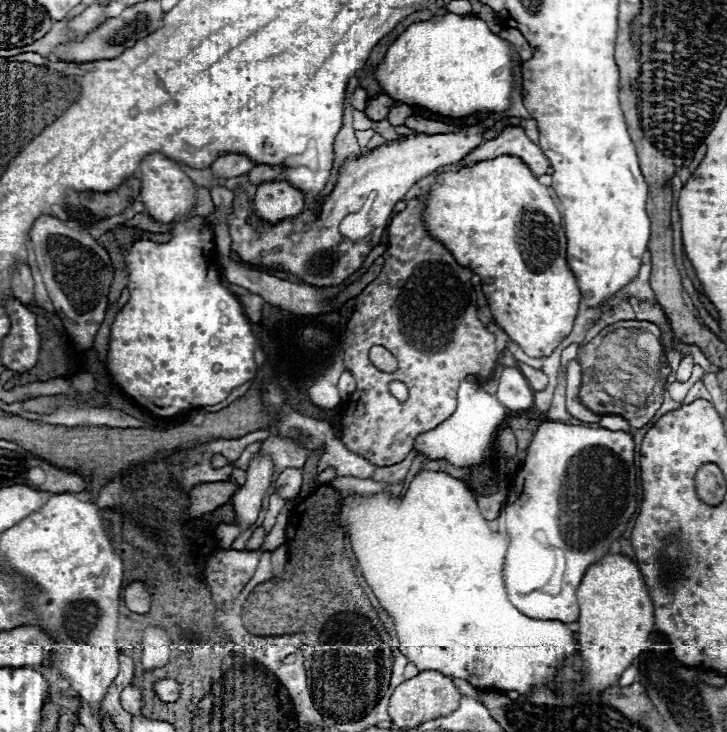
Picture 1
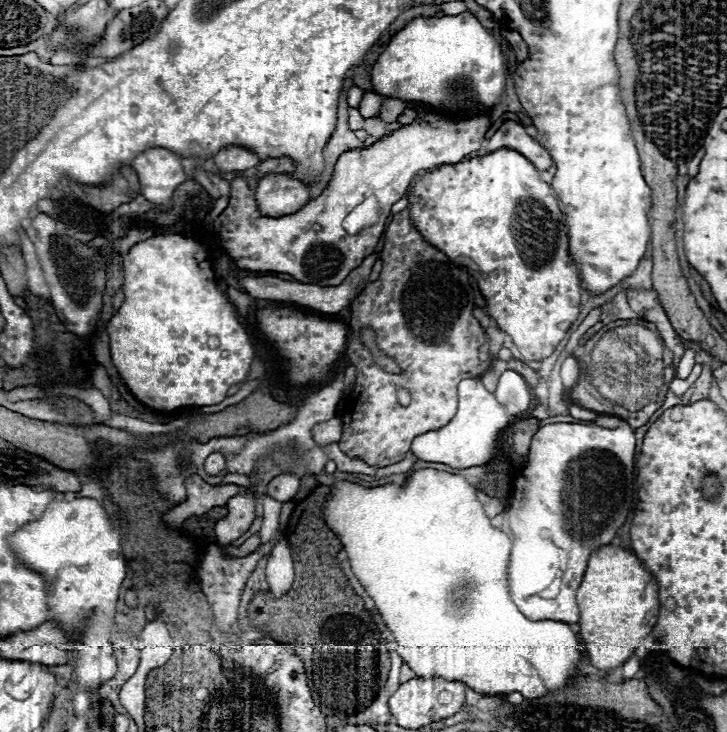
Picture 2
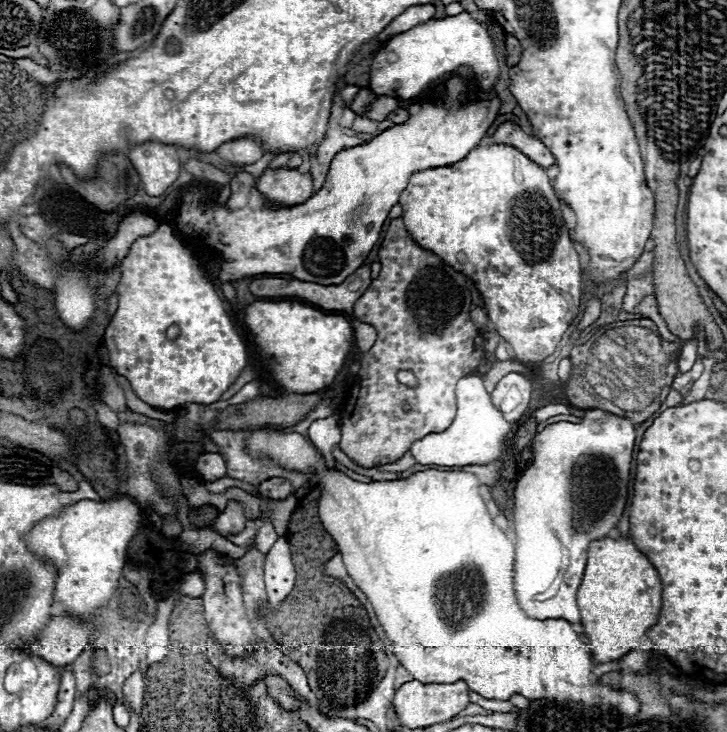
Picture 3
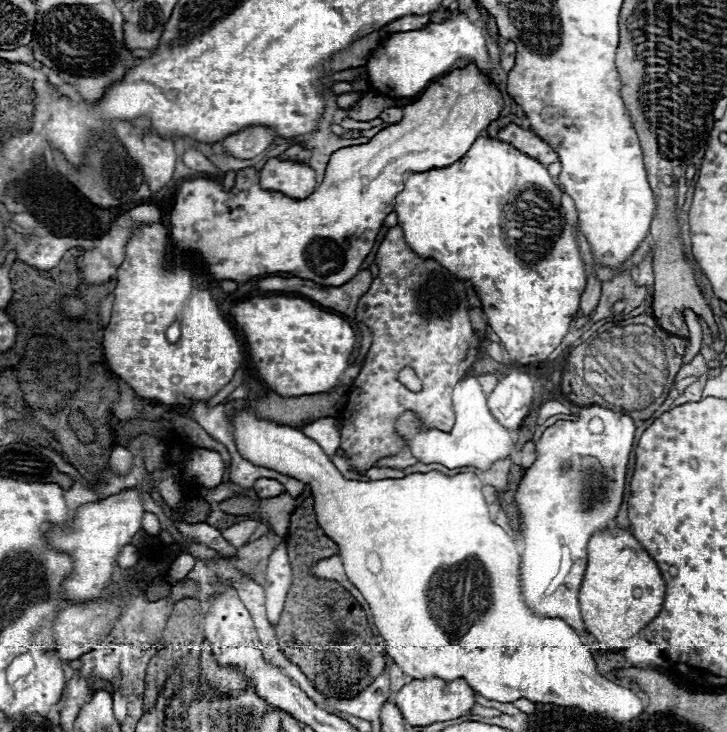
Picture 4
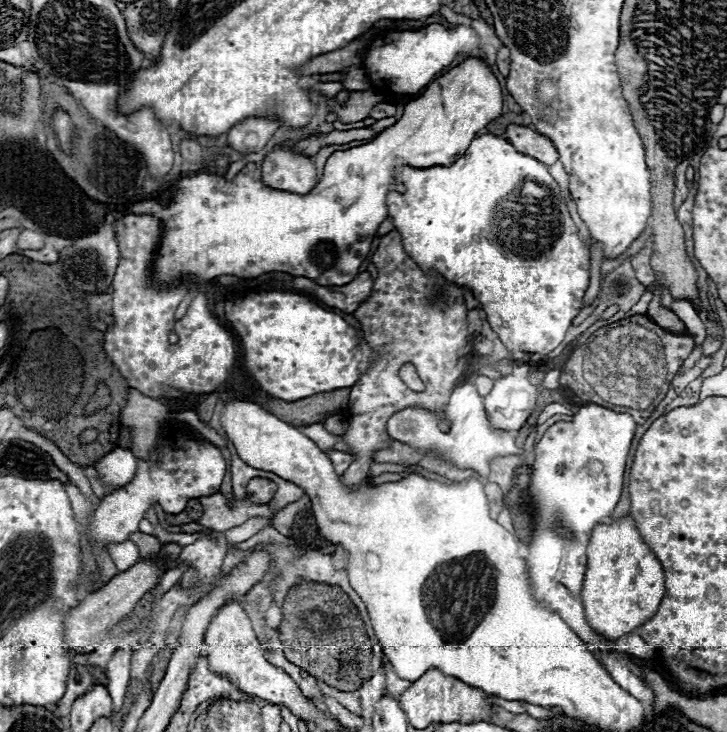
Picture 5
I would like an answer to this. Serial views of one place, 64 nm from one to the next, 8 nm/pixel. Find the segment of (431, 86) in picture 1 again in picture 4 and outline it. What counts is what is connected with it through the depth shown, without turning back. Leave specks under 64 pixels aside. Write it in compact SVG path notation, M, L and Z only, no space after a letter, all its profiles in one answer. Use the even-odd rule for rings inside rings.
M458 14L446 22L440 22L440 24L426 24L424 28L420 30L410 30L410 32L396 32L392 34L390 38L382 40L382 44L372 52L366 68L368 68L368 76L370 76L370 84L374 90L378 90L380 94L386 94L386 96L416 96L420 94L428 84L432 84L434 80L438 80L444 72L448 72L456 60L468 60L468 62L474 62L484 74L490 74L490 68L492 68L492 62L488 58L488 52L486 52L486 42L484 42L484 32L478 24L472 24L466 14Z

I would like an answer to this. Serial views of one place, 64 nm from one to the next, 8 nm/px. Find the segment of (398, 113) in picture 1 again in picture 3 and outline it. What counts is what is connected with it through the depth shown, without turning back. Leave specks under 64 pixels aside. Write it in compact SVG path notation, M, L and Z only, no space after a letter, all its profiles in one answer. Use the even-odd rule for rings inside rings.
M378 96L378 98L370 104L370 108L368 108L364 114L360 114L360 116L362 116L362 118L368 118L368 120L380 122L380 120L386 120L388 114L390 114L392 110L396 110L396 108L398 108L398 100L396 100L396 98Z

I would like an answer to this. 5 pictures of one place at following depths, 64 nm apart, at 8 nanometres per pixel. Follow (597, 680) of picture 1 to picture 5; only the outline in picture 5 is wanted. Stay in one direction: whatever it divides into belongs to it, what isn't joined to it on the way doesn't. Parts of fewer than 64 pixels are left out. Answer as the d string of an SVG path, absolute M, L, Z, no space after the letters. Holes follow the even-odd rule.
M620 516L620 518L612 520L610 524L598 524L594 528L590 544L588 544L588 568L586 568L584 588L582 588L582 602L584 602L586 618L588 618L590 626L596 630L596 634L606 638L608 642L616 642L616 640L628 636L658 610L662 598L664 598L662 564L652 554L648 544L642 540L634 518Z

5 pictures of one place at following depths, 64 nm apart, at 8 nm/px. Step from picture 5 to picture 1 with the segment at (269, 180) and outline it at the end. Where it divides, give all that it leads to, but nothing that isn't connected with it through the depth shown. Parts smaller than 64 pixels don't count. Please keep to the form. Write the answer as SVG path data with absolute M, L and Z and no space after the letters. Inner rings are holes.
M284 180L262 182L254 196L254 212L266 222L280 222L298 216L304 208L304 194Z

